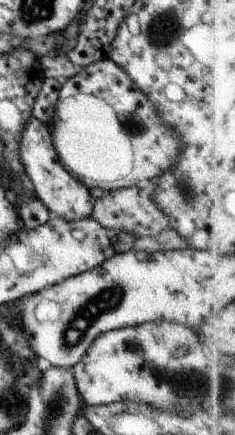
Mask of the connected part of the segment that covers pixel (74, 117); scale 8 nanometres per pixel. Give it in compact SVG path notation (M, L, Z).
M111 60L91 63L75 77L63 81L59 89L59 101L55 105L55 117L51 123L53 147L65 171L81 181L88 189L120 190L142 184L150 184L165 171L175 167L179 159L179 135L159 121L159 109L151 105L145 93L133 85L129 75Z

